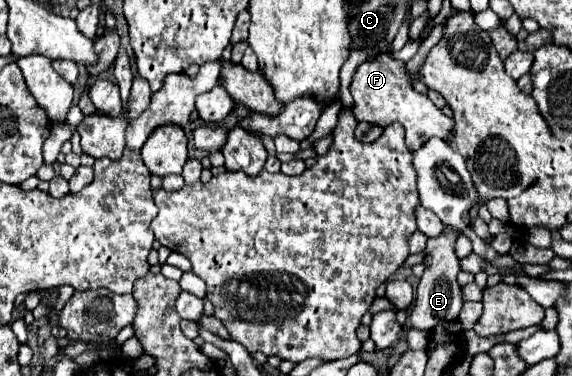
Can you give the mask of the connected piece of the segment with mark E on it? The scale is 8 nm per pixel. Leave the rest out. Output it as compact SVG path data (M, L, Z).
M445 226L439 236L427 238L427 246L423 250L425 272L423 272L419 288L417 288L417 302L413 304L413 310L409 314L411 328L415 328L415 330L431 330L437 324L455 322L461 312L463 298L461 298L461 286L457 282L457 274L461 268L459 268L459 258L455 254L457 236L459 236L459 228Z

